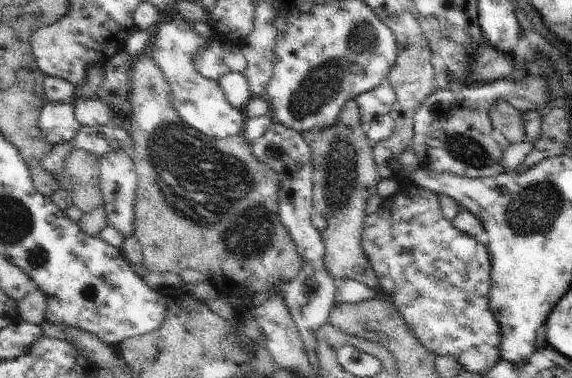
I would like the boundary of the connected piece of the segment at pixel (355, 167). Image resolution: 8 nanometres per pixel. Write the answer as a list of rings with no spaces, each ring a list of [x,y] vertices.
[[[355,99],[346,102],[338,113],[336,122],[320,132],[309,130],[300,134],[311,148],[314,174],[322,180],[316,182],[316,192],[324,198],[314,198],[312,194],[312,206],[316,208],[314,212],[324,215],[329,224],[322,232],[326,247],[325,265],[338,281],[354,279],[380,290],[379,280],[363,251],[361,234],[368,215],[367,200],[377,194],[381,176],[373,159],[373,144],[368,140],[365,126],[361,122],[358,103]]]

